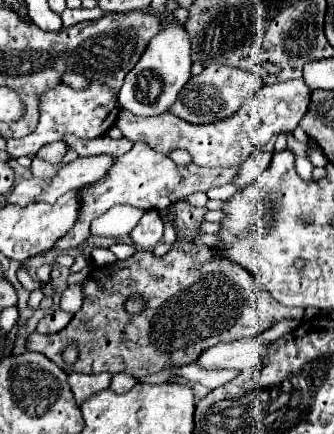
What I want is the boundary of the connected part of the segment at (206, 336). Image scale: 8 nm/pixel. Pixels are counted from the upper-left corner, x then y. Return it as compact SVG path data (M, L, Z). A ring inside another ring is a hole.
M178 201L176 205L170 205L166 211L158 211L160 215L164 215L164 217L170 217L170 223L172 223L172 227L176 229L176 231L182 231L182 241L178 241L178 243L174 243L174 247L172 247L172 251L168 251L166 255L162 255L162 257L154 257L154 255L139 255L139 251L134 253L130 259L126 259L126 261L116 261L116 263L112 263L112 265L106 265L106 267L96 267L96 269L92 269L90 273L88 273L88 277L84 279L84 305L82 305L82 309L74 315L74 319L68 323L68 327L66 329L62 329L62 331L58 331L58 333L54 333L54 335L40 335L40 333L32 333L30 337L28 337L28 343L26 343L26 347L28 347L28 351L36 351L36 353L42 353L42 355L46 355L50 361L54 361L62 371L66 371L66 373L72 373L72 371L76 371L76 373L88 373L88 375L92 375L92 373L112 373L112 375L116 375L116 373L132 373L132 377L144 377L144 375L150 375L150 373L156 373L156 371L162 371L164 367L172 367L172 365L186 365L186 363L194 363L196 361L196 357L200 357L200 353L204 351L204 349L208 349L208 347L212 347L212 345L216 345L216 343L230 343L230 341L236 341L236 339L244 339L244 337L254 337L254 335L260 335L260 333L264 333L266 329L272 329L272 325L276 325L278 321L284 321L284 319L302 319L304 317L305 308L302 307L294 307L290 309L290 307L284 307L284 305L280 305L262 285L258 285L258 281L256 281L256 277L252 277L252 273L248 273L244 267L240 267L240 265L236 265L234 261L228 261L228 257L224 257L216 247L208 247L208 245L194 245L194 237L196 237L196 233L194 231L200 231L200 225L204 223L204 213L207 212L207 208L204 207L194 207L188 203L188 201ZM132 293L140 293L146 301L148 301L148 307L146 307L146 311L144 313L140 313L140 315L134 315L134 317L130 317L126 311L124 311L124 301L132 295ZM68 343L78 343L78 349L80 349L80 359L74 363L74 365L66 365L64 361L62 361L62 351L64 351L64 347L68 345Z

